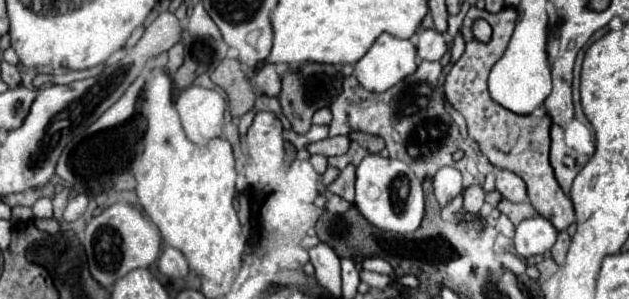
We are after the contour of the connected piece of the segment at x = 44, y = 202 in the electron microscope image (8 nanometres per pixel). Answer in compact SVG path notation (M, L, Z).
M41 197L35 205L33 205L33 215L35 219L51 219L53 217L53 205L49 197Z

